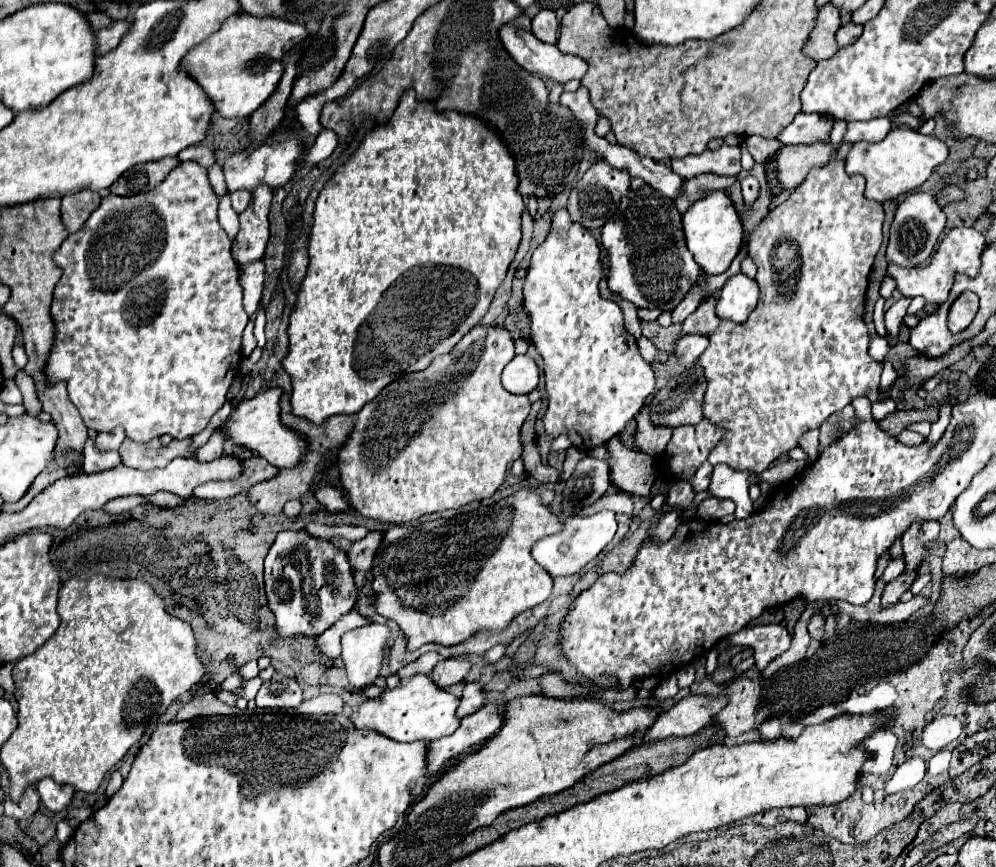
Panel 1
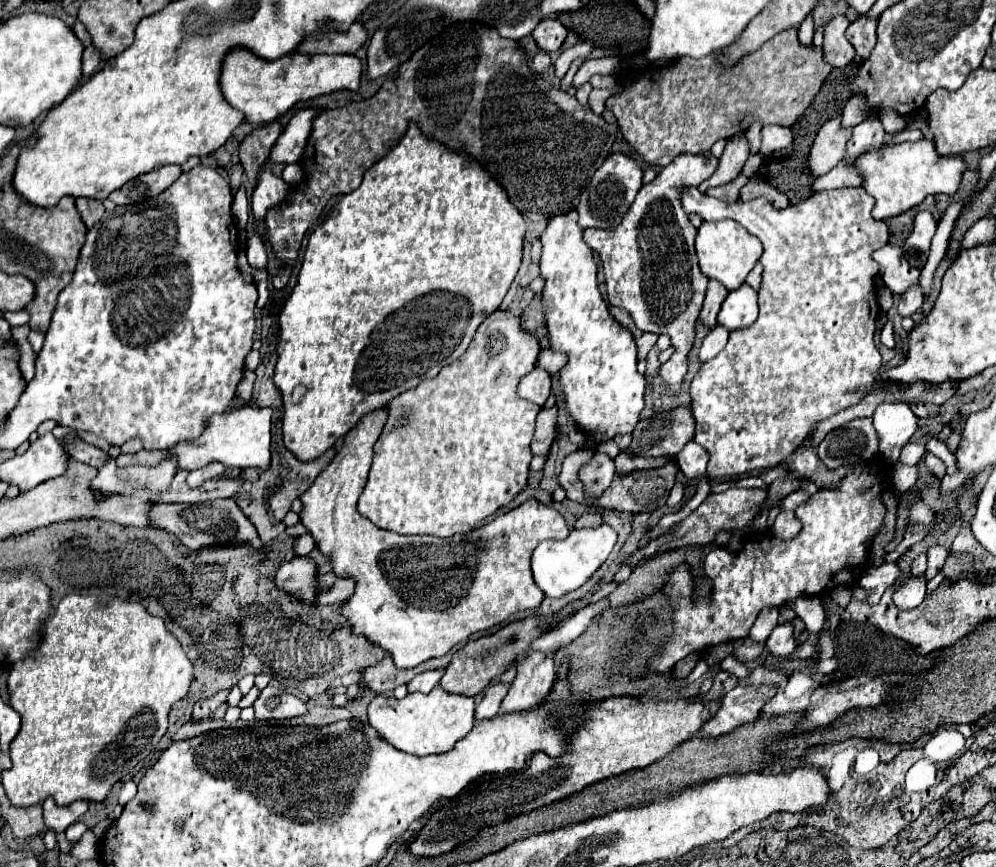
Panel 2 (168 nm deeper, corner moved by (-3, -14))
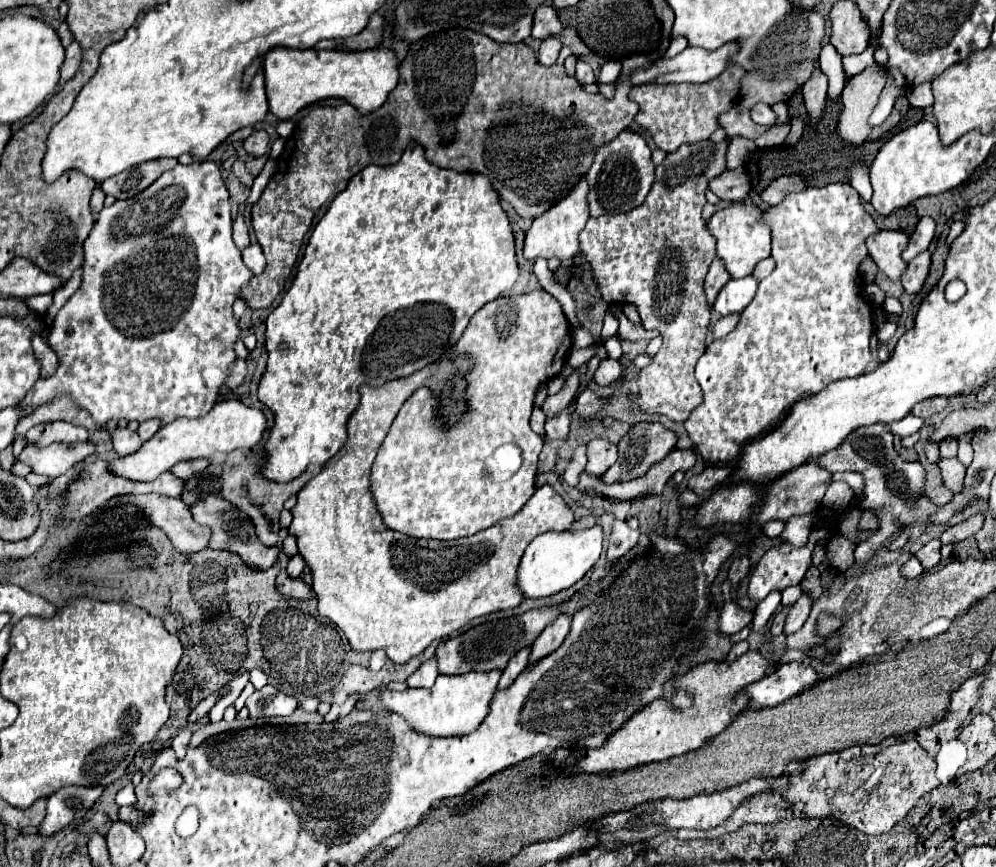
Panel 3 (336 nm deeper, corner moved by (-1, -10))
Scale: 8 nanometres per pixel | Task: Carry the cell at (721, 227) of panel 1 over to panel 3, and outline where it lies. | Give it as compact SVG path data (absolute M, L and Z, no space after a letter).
M729 204L713 214L709 230L717 238L717 256L725 262L731 278L745 278L753 272L757 262L771 254L771 228L763 222L763 210L757 204Z

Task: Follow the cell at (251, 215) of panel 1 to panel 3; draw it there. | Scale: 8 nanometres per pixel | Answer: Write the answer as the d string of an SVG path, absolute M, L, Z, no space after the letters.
M249 244L241 250L241 258L245 262L245 266L253 272L253 274L261 274L265 268L265 256L261 252L259 244Z

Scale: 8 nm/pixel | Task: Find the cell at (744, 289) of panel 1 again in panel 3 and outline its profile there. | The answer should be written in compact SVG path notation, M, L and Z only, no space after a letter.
M745 276L739 280L731 278L717 294L713 310L719 312L721 316L729 316L733 312L743 312L747 308L747 304L753 300L753 296L757 292L757 284L759 282L753 276Z

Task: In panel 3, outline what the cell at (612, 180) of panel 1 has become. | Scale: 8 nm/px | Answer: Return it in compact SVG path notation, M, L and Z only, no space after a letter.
M629 128L595 150L595 160L587 172L589 182L589 214L625 214L645 202L647 192L655 182L655 166L651 162L651 148L645 138Z

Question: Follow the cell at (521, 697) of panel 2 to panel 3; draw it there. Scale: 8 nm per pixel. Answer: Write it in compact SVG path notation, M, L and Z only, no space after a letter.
M559 614L559 618L555 618L541 634L539 638L533 642L533 650L531 650L531 660L529 664L533 664L535 660L541 660L543 656L551 654L553 650L557 650L565 636L569 634L569 626L571 626L571 616L569 614Z

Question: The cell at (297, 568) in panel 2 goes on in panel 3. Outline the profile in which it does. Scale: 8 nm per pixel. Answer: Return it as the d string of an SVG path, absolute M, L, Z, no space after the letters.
M295 554L291 560L289 560L289 566L287 566L287 572L291 578L299 578L301 572L305 568L305 562L303 562L303 556L301 554Z

